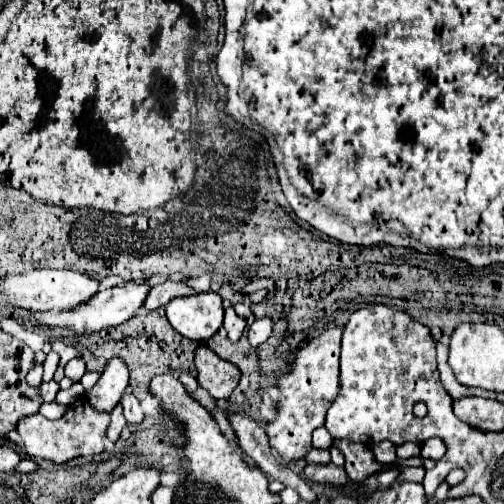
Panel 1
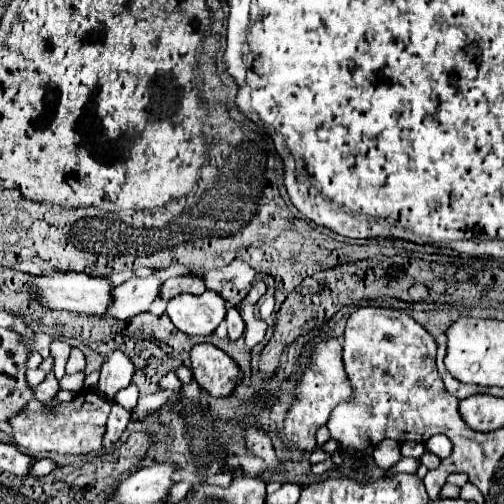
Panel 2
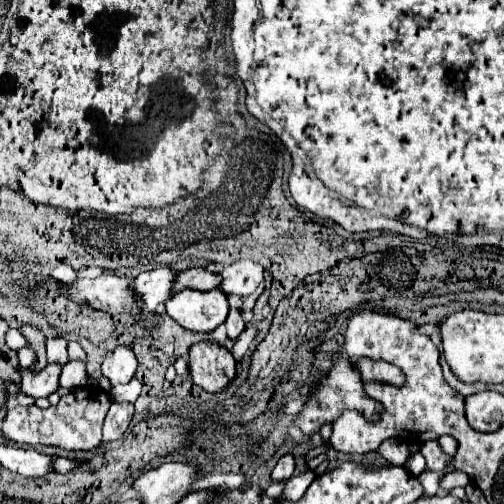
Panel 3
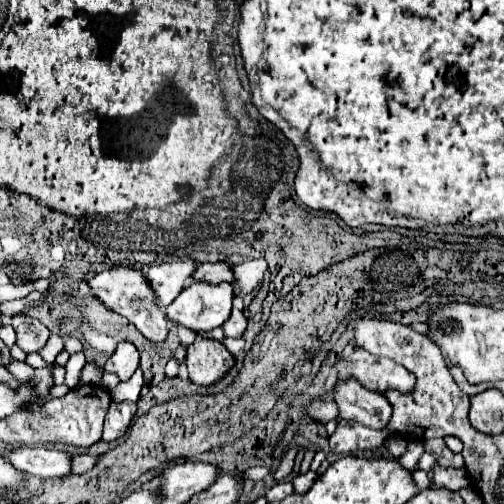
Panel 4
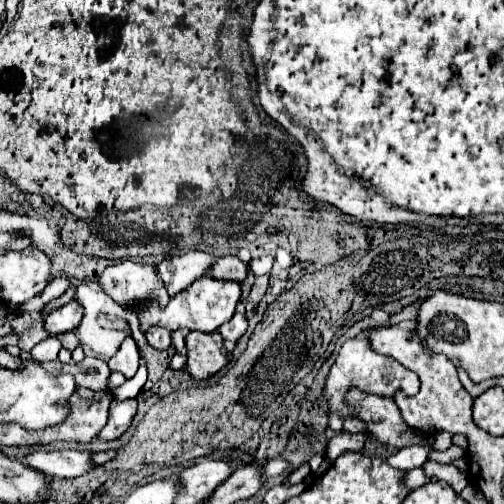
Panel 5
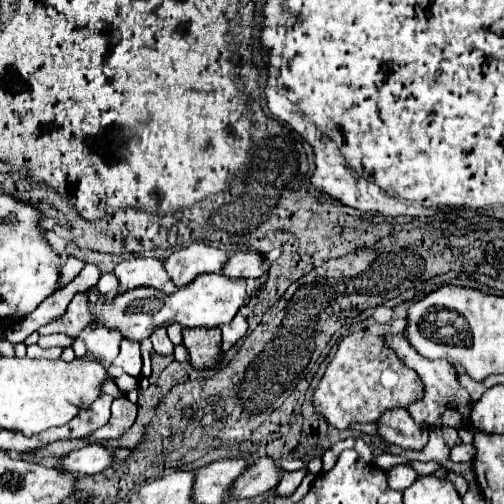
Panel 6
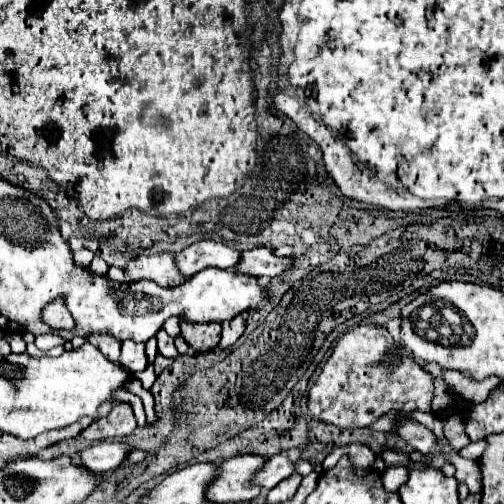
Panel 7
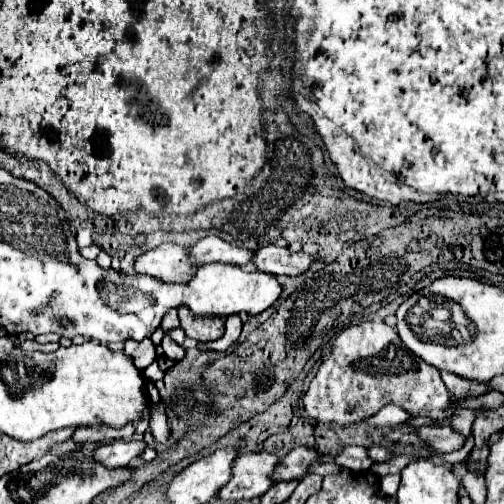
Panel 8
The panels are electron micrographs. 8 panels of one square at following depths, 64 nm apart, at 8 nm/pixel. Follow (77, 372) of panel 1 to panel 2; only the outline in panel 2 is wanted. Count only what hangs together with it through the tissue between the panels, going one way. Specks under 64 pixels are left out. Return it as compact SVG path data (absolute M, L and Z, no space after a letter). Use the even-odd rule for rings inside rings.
M72 348L72 354L68 358L68 364L66 364L66 374L76 374L76 372L82 372L86 366L86 360L84 360L84 354L78 350L78 348Z

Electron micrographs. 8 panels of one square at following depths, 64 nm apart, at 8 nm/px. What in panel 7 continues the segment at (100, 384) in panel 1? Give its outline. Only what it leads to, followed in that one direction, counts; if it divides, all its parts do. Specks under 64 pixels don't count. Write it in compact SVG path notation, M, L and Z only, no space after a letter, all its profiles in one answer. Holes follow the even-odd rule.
M132 340L122 342L122 354L118 358L118 364L124 364L130 374L142 372L146 368L146 354L144 354L144 344L136 344Z

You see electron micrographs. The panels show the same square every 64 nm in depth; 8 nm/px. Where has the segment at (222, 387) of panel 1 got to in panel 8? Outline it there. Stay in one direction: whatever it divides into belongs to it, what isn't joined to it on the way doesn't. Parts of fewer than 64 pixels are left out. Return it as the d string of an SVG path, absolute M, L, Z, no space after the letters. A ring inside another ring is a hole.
M178 308L180 328L186 332L188 338L196 342L210 342L224 334L224 320L222 318L196 318L188 312L188 308Z

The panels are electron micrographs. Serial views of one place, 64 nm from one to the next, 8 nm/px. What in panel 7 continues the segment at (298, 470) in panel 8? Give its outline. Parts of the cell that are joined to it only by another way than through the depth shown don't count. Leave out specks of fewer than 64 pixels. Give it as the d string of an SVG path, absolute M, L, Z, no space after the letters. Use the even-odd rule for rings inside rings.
M278 454L278 456L270 456L264 464L264 468L260 470L260 474L256 474L254 484L260 486L262 490L272 490L278 482L282 482L288 474L294 472L292 462L286 458L286 454Z

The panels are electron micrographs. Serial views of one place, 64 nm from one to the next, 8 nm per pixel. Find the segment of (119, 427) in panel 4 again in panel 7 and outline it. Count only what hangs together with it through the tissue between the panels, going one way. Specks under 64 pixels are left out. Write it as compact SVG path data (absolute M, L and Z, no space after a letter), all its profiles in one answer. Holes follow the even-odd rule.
M120 402L120 404L114 404L108 418L94 422L90 428L86 428L82 432L82 436L86 440L120 438L120 436L130 434L134 428L136 428L136 420L134 420L134 414L132 414L132 406Z

